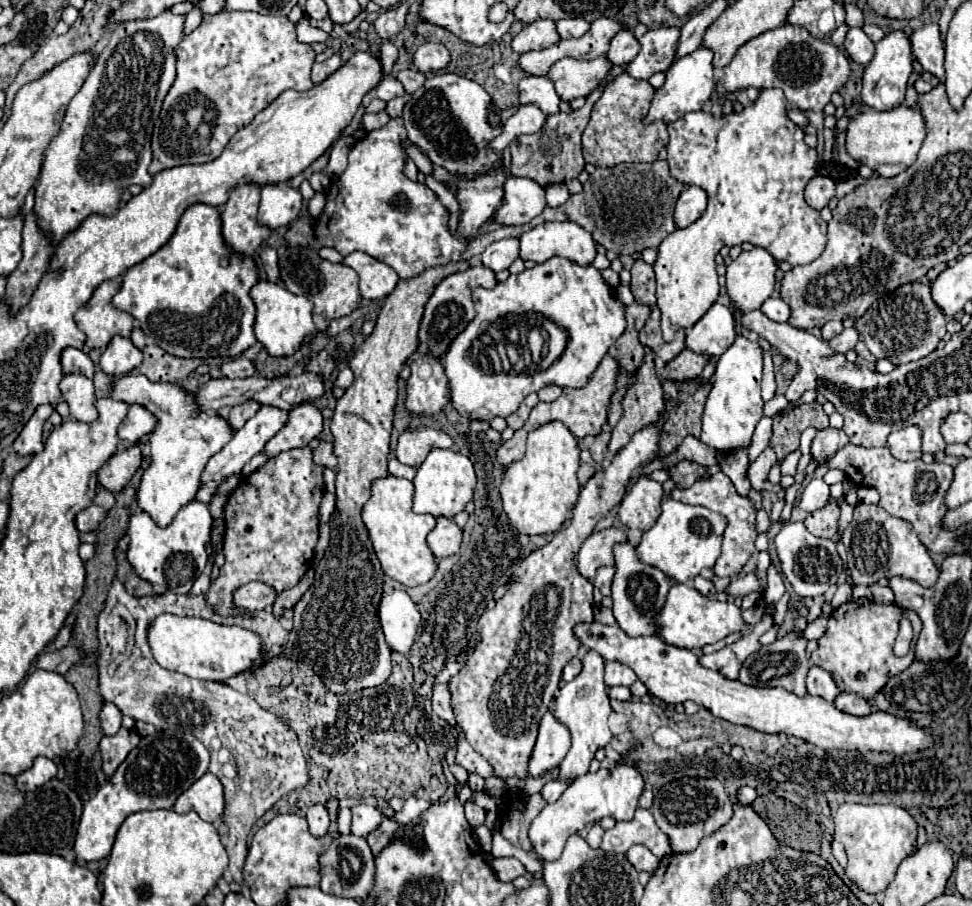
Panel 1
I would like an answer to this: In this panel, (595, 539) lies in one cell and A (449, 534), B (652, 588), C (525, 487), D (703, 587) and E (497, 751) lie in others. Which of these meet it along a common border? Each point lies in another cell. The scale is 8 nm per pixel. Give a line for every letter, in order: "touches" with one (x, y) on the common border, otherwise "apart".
A: apart
B: touches (613, 551)
C: apart
D: apart
E: touches (576, 560)

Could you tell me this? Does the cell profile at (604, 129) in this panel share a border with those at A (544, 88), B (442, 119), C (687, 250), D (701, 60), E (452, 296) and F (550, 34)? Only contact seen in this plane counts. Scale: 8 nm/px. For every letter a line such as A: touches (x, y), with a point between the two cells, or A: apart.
A: apart
B: apart
C: touches (668, 135)
D: touches (648, 110)
E: apart
F: apart

